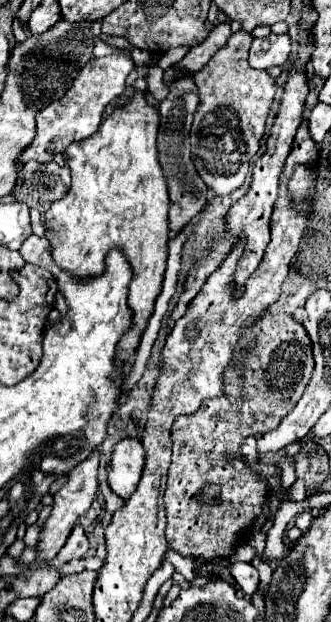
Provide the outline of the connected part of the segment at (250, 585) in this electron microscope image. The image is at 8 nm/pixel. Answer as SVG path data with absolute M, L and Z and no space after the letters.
M235 562L235 564L231 564L229 566L229 574L235 578L239 588L247 596L251 596L257 590L257 586L259 586L259 572L251 564L247 564L247 562Z

